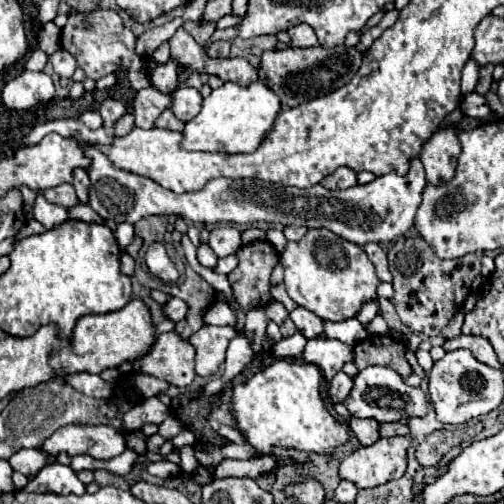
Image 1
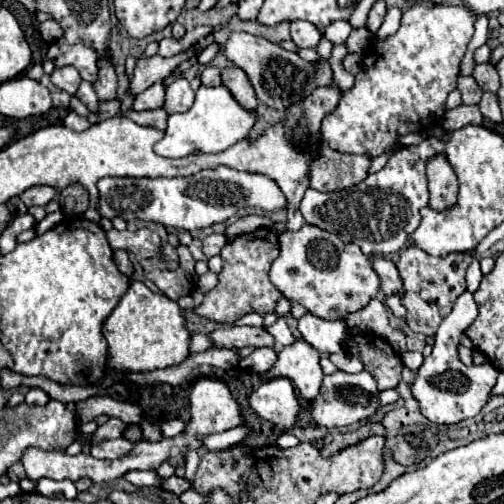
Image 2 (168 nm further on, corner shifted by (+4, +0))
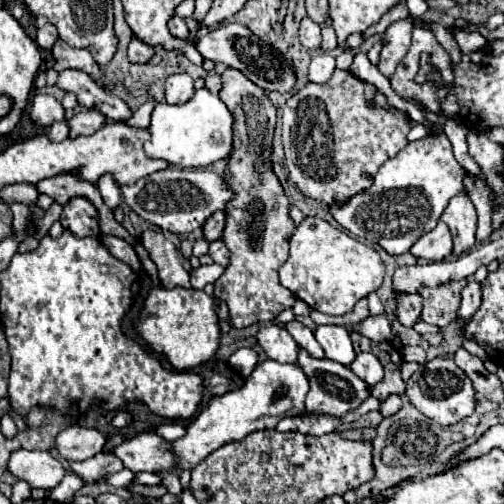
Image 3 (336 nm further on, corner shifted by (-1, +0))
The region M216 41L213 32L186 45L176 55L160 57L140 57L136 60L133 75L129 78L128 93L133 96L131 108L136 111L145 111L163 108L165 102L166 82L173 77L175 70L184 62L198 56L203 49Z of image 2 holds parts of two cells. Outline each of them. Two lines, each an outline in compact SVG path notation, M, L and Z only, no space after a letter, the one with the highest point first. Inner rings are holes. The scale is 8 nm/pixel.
M207 32L205 36L193 41L191 44L186 45L176 55L160 57L160 55L153 55L153 57L140 57L136 60L133 75L129 78L128 93L135 96L143 93L148 87L154 83L168 82L170 77L173 77L175 70L184 62L198 56L203 49L211 46L216 41L213 32Z
M166 82L154 83L143 93L133 96L131 108L145 111L163 108L165 102Z

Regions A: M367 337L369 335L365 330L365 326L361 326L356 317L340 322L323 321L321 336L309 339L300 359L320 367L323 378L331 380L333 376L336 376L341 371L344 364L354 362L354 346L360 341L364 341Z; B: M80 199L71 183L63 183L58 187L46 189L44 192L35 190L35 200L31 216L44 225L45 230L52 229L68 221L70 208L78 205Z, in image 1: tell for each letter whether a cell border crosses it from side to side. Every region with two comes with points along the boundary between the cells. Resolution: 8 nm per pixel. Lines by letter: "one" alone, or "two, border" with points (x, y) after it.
A: two, border (320, 336), (336, 338), (353, 346)
B: two, border (43, 192), (43, 196), (47, 200), (64, 206), (68, 210)

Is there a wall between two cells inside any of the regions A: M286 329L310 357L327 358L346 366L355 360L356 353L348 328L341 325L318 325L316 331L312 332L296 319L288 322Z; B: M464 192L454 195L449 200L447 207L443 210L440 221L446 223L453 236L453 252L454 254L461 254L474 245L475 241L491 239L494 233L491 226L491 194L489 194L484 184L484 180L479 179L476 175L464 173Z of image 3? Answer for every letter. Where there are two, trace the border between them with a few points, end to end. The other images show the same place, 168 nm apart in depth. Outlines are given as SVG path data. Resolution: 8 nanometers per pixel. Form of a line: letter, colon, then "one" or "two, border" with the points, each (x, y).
A: two, border (314, 332), (314, 337), (326, 357)
B: two, border (463, 192), (468, 196), (476, 211), (476, 240)

